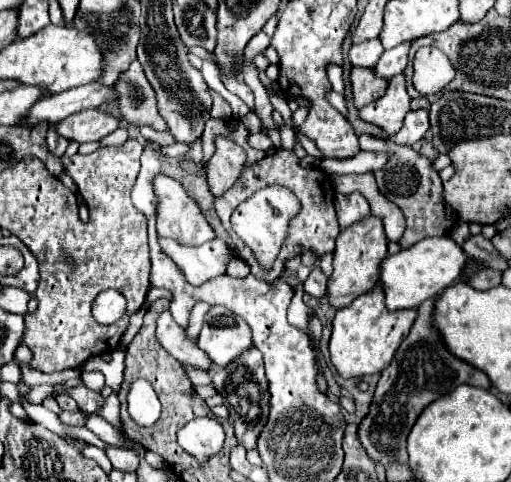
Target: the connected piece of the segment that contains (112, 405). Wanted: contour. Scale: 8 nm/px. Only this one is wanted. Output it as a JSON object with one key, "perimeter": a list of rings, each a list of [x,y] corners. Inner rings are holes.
{"perimeter":[[[111,393],[107,399],[105,399],[105,407],[99,411],[99,415],[109,421],[117,431],[123,429],[123,423],[121,423],[121,417],[119,417],[119,399],[117,399],[117,393]]]}

